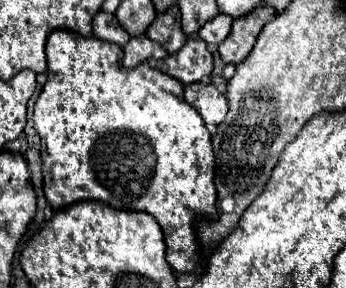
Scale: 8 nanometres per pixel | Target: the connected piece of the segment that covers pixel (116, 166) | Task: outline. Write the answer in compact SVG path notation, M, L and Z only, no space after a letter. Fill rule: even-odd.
M55 30L49 34L47 44L45 44L45 52L47 52L47 82L35 102L35 112L33 112L33 120L35 120L35 130L41 136L43 142L43 190L45 190L45 198L51 204L51 208L65 208L67 204L73 204L77 200L99 200L105 202L113 208L127 208L127 210L143 210L149 212L161 226L163 234L165 234L165 244L167 244L167 262L177 270L177 272L195 272L195 268L199 264L203 264L201 260L201 252L199 252L199 244L195 238L195 218L205 216L205 218L215 218L217 216L217 190L213 184L213 176L215 176L215 156L213 156L213 146L211 146L211 134L205 128L203 118L195 112L195 108L191 108L179 94L183 84L179 84L179 80L151 68L149 64L141 64L135 68L123 68L121 66L121 46L119 44L111 44L105 40L97 40L95 36L79 36L77 32L67 32L67 30Z

